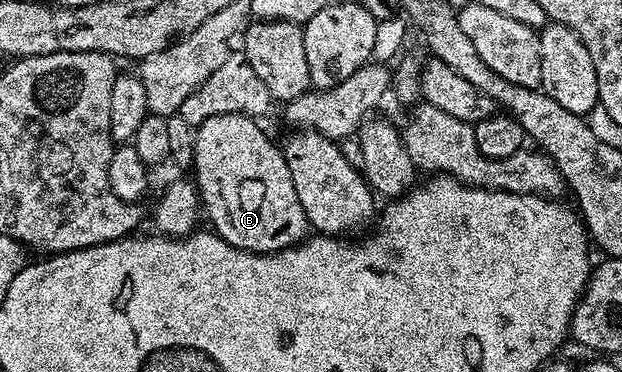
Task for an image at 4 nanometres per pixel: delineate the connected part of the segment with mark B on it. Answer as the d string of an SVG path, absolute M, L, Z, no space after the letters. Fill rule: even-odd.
M225 114L224 116L212 116L204 120L194 130L194 162L192 178L198 187L198 196L204 218L211 222L213 233L220 235L228 244L232 244L241 250L247 250L253 254L274 254L277 250L287 250L290 246L296 246L303 241L308 234L308 223L304 216L304 208L300 208L300 200L296 200L296 188L292 185L292 172L288 172L288 160L283 147L278 146L257 126L255 119L249 114Z

